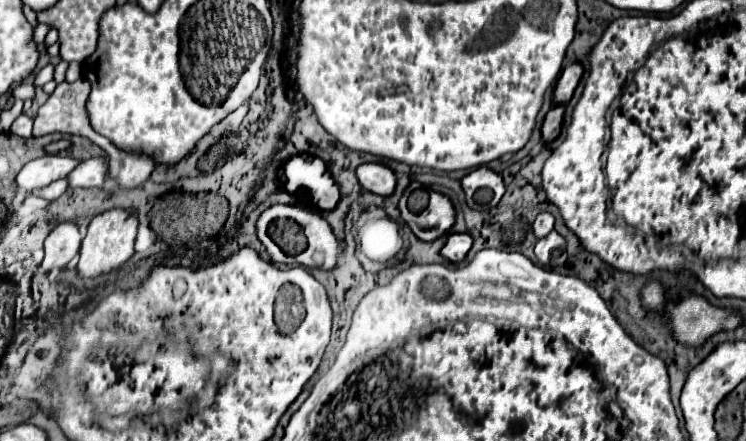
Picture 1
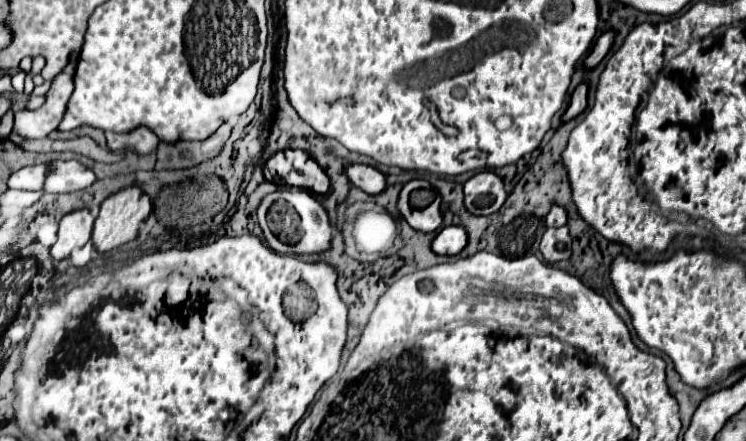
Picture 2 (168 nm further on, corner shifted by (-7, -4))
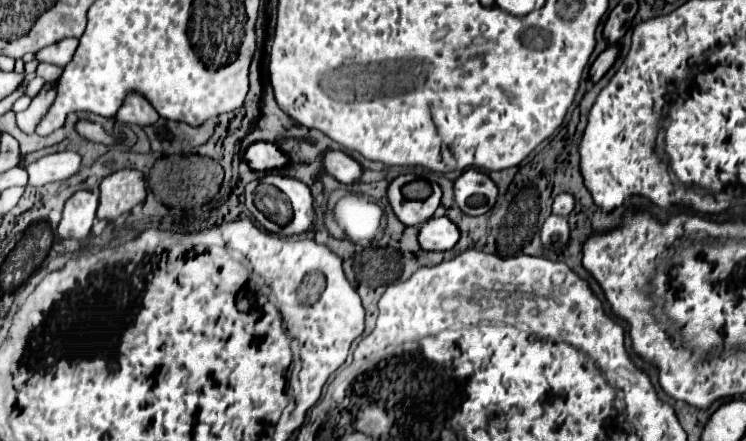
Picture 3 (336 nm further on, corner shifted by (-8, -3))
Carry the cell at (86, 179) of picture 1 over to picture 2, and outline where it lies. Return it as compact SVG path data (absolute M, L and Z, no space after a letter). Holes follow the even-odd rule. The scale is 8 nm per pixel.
M75 159L55 160L50 165L51 175L45 183L47 193L75 193L91 187L97 181L95 173Z

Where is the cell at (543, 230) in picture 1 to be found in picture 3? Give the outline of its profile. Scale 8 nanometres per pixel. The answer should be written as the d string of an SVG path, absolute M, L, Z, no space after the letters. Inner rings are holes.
M562 192L554 198L554 204L552 204L552 214L560 214L560 216L568 216L574 208L574 196L568 194L568 192Z

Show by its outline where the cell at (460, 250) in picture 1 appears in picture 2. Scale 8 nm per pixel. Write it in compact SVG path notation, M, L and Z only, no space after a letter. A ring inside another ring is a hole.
M445 227L433 239L433 251L437 255L459 255L467 247L467 233L463 227Z

